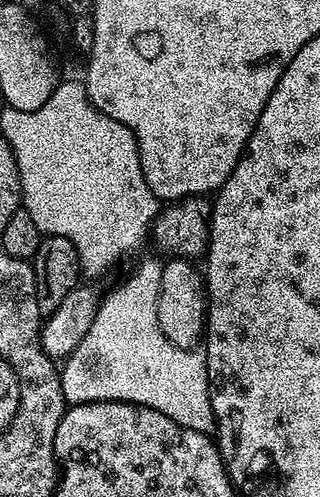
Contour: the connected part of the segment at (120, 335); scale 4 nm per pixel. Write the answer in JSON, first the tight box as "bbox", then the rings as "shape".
{"bbox":[59,259,216,434],"shape":[[[159,259],[157,261],[144,260],[133,270],[132,277],[129,280],[122,281],[109,296],[105,295],[101,299],[98,310],[96,311],[96,317],[86,334],[86,338],[82,338],[80,345],[72,351],[67,360],[63,361],[62,367],[59,369],[62,394],[69,405],[85,404],[86,402],[94,402],[95,400],[121,400],[127,404],[141,404],[142,406],[153,408],[162,414],[166,414],[166,418],[174,418],[174,422],[178,422],[178,426],[186,426],[190,430],[198,430],[205,434],[212,434],[216,430],[216,415],[212,409],[212,394],[208,386],[208,363],[206,362],[204,353],[200,350],[189,350],[174,346],[165,338],[162,330],[158,326],[158,290],[162,282],[163,269],[163,263]]]}

